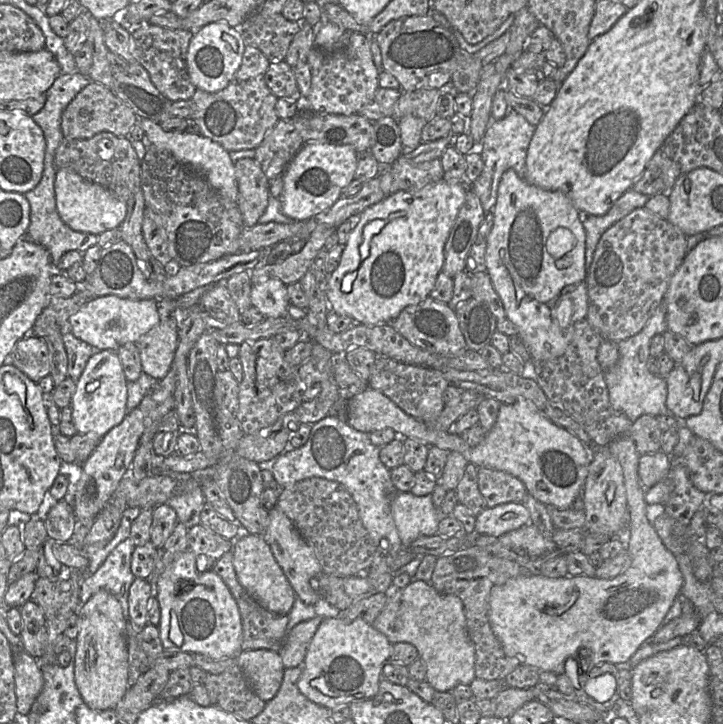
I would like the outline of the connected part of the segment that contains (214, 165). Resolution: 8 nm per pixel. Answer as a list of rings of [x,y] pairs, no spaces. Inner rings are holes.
[[[141,116],[137,117],[136,125],[144,130],[145,136],[154,146],[169,151],[180,163],[202,173],[221,195],[237,203],[238,186],[234,163],[229,156],[229,151],[220,144],[200,134],[166,132],[159,123]]]

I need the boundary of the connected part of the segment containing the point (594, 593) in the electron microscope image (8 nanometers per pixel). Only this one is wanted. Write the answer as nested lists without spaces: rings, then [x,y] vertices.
[[[622,435],[612,440],[608,448],[620,463],[624,476],[629,512],[624,547],[631,556],[630,567],[612,579],[569,575],[549,578],[541,574],[521,574],[491,590],[489,623],[504,652],[517,658],[522,665],[533,666],[542,672],[564,675],[568,658],[577,662],[578,673],[587,672],[602,663],[628,665],[635,652],[663,625],[664,617],[681,594],[684,584],[676,556],[664,546],[647,516],[646,488],[638,475],[641,455],[635,442],[628,435]]]

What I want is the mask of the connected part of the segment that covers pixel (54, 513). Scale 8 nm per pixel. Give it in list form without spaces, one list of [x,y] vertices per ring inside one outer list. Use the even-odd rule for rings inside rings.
[[[65,499],[52,506],[44,522],[48,537],[58,542],[67,542],[78,526],[74,508]]]

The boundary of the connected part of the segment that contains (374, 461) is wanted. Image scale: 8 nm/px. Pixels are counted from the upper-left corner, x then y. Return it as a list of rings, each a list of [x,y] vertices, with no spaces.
[[[327,415],[311,426],[303,446],[280,454],[262,470],[269,468],[282,489],[317,477],[341,483],[355,500],[363,526],[378,552],[391,555],[420,537],[437,535],[441,518],[431,495],[415,496],[401,491],[393,494],[391,471],[381,462],[379,448],[371,443],[369,433],[352,428],[342,418]]]

